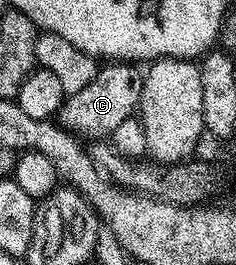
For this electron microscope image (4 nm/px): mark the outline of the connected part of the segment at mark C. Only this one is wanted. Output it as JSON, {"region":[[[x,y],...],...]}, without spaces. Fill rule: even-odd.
{"region":[[[128,61],[102,64],[97,70],[95,79],[91,79],[91,83],[83,87],[83,91],[66,96],[65,102],[61,104],[61,110],[56,115],[56,120],[78,138],[108,138],[115,131],[115,127],[123,123],[123,119],[134,116],[138,112],[144,82],[142,70],[136,64]]]}

